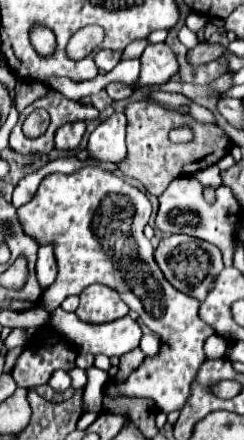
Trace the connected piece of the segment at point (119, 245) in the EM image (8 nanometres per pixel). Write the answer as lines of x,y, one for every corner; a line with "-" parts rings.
86,166
72,174
50,174
42,184
38,186
34,198
18,208
18,222
22,224
24,234
32,236
38,244
52,244
54,246
54,258
58,264
58,278
56,282
40,296
40,306
52,314
68,296
78,296
86,286
100,282
110,288
114,288
122,300
142,318
142,322
160,336
162,346
160,352
154,358
146,358
142,366
132,372
126,380
126,384
114,384
110,382
108,392
110,396
116,396
116,392
124,392
124,396
142,396
152,398
162,412
182,410
186,404
186,396
190,396
190,384
206,360
204,356
204,342
208,336
214,334
214,328
210,328
198,314
200,302
192,296
186,296
184,292
178,292
164,276
158,264
154,264
154,248
148,238
144,238
144,226
150,218
150,202
148,198
132,184
124,182
116,174
102,170
98,166

